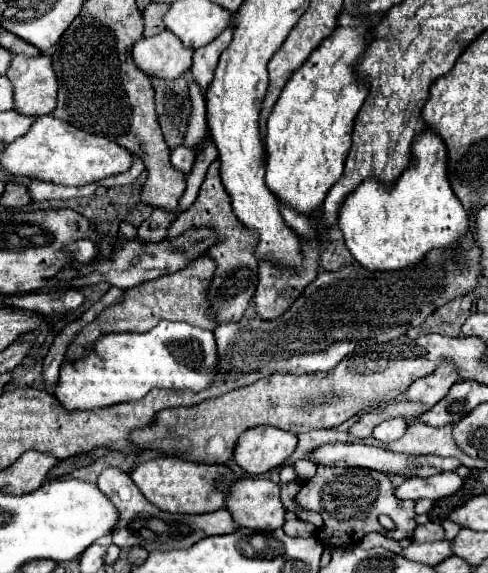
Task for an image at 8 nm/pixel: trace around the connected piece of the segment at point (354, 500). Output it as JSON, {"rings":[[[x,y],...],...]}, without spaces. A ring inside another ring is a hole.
{"rings":[[[320,465],[316,475],[302,485],[296,501],[302,509],[318,511],[322,515],[324,525],[318,529],[316,537],[324,547],[330,547],[330,549],[360,543],[362,537],[372,531],[392,537],[396,541],[402,541],[402,539],[410,539],[416,529],[414,501],[396,499],[390,477],[380,471],[370,471],[370,469],[360,469],[360,467],[352,467],[348,471],[344,467]],[[380,513],[386,513],[388,517],[396,521],[396,531],[386,531],[378,523]]]}

